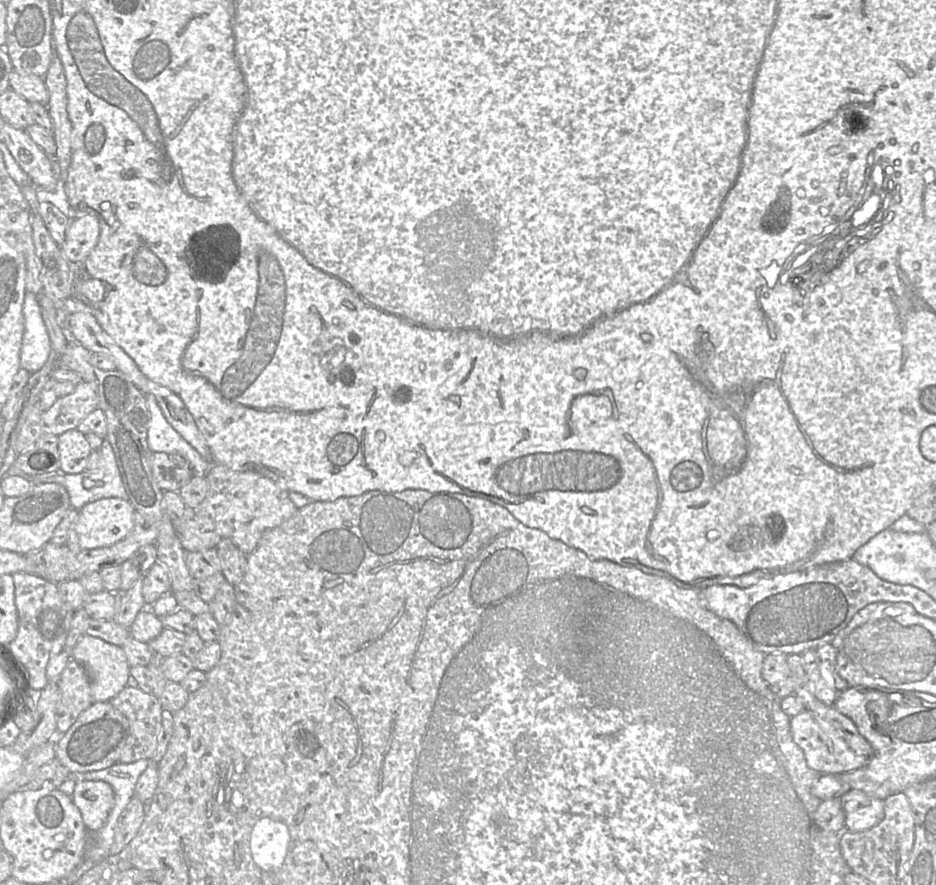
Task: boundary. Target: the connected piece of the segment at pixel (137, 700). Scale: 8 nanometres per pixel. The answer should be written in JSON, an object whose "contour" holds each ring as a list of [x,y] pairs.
{"contour":[[[134,684],[126,686],[111,701],[113,707],[122,713],[129,723],[127,743],[120,756],[120,763],[129,764],[138,760],[151,760],[162,730],[162,705],[157,697],[143,692]]]}

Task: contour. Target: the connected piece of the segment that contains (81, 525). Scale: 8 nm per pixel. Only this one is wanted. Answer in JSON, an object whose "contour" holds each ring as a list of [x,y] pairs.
{"contour":[[[103,498],[90,502],[78,510],[77,519],[69,532],[66,545],[73,553],[110,547],[127,537],[134,525],[135,510],[127,499]]]}

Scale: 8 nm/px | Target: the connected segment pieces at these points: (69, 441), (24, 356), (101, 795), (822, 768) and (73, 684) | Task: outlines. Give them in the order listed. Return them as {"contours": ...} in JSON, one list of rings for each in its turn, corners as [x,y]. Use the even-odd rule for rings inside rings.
{"contours":[[[[72,429],[57,436],[60,467],[66,474],[78,474],[86,470],[90,453],[93,451],[85,435]]],[[[26,291],[23,303],[24,332],[20,365],[29,374],[39,371],[52,352],[50,337],[42,318],[39,294]]],[[[104,781],[76,783],[71,799],[81,813],[88,832],[102,828],[114,804],[112,787]]],[[[809,710],[790,716],[790,732],[794,742],[802,749],[808,766],[820,775],[843,774],[860,769],[868,763],[873,753],[871,745],[857,732],[853,722],[837,711],[825,717]],[[824,718],[840,721],[841,724],[833,724]]],[[[71,659],[59,680],[57,735],[64,734],[92,703],[91,681],[85,668]]]]}

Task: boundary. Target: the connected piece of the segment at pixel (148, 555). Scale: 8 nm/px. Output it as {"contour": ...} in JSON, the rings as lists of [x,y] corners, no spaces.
{"contour":[[[145,545],[138,549],[128,560],[121,564],[121,585],[118,592],[127,591],[150,568],[157,563],[155,545]]]}

